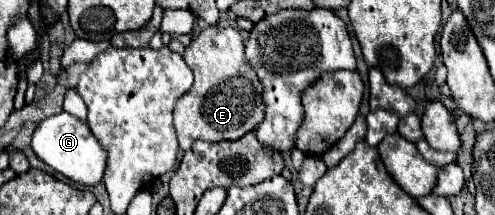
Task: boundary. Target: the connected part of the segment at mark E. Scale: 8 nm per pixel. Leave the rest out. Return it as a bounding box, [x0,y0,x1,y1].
[173,26,263,150]

